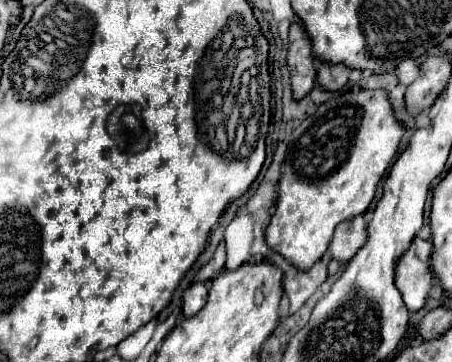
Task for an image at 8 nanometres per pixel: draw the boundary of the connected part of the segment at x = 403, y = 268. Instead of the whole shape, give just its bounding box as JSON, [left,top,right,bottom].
[396,238,434,312]

